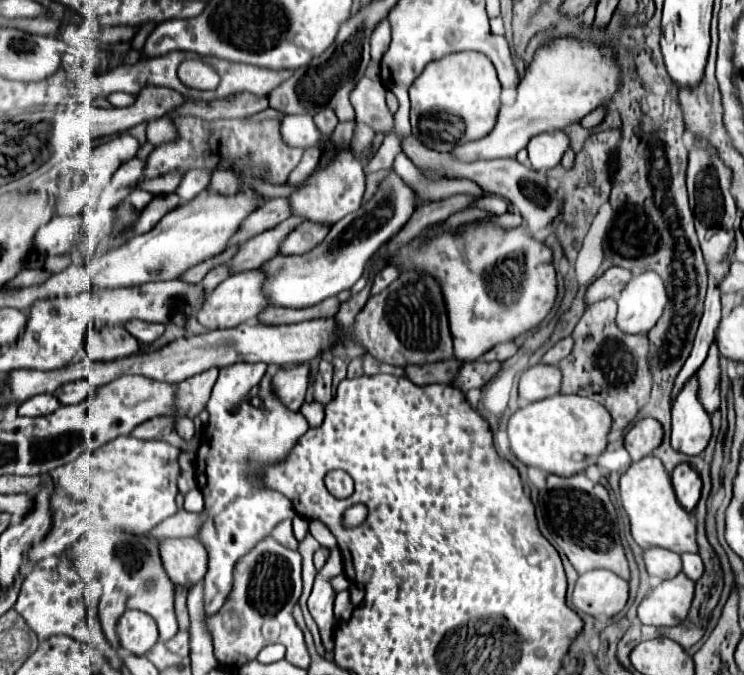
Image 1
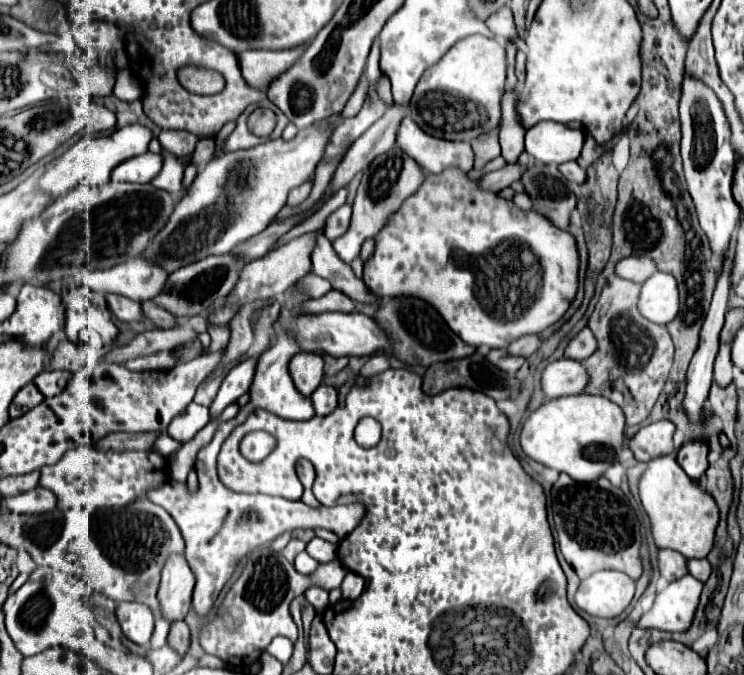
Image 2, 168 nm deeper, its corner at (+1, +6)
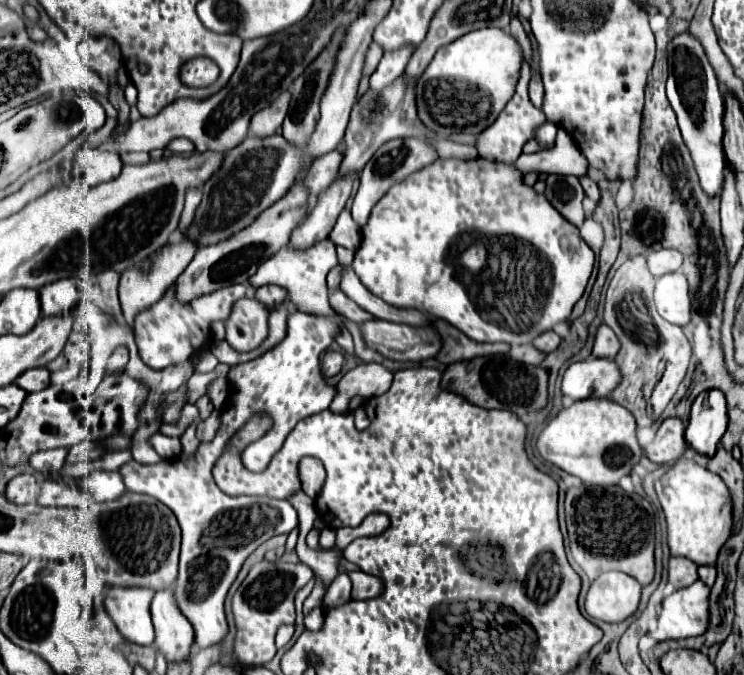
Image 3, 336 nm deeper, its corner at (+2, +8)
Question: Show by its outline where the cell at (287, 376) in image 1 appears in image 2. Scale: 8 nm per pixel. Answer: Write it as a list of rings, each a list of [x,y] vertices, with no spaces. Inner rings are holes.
[[[297,353],[289,361],[289,373],[299,393],[309,397],[323,379],[323,357],[319,353]]]

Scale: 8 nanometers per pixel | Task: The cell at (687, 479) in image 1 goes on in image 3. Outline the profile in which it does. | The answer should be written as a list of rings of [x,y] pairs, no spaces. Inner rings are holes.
[[[704,391],[692,403],[686,441],[706,457],[716,453],[716,445],[728,427],[728,409],[722,391]]]

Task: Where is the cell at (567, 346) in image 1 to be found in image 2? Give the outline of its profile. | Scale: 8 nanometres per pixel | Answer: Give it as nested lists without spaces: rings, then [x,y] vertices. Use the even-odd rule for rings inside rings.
[[[585,327],[585,329],[581,329],[581,331],[567,343],[563,355],[569,357],[569,359],[583,361],[583,359],[587,359],[595,349],[597,349],[595,337],[593,337],[593,333]]]

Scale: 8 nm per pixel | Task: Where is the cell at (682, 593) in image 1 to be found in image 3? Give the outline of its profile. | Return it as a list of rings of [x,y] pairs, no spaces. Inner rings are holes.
[[[696,581],[686,589],[678,589],[664,599],[658,617],[658,629],[648,633],[654,641],[698,637],[708,629],[708,595],[710,589]]]

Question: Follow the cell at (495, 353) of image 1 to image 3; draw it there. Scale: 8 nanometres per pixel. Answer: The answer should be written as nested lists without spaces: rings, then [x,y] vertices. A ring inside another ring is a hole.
[[[546,331],[546,333],[542,333],[540,337],[536,337],[532,345],[534,345],[536,349],[540,349],[542,353],[550,353],[550,351],[554,351],[554,349],[560,345],[560,341],[562,341],[560,335],[556,335],[554,331]]]

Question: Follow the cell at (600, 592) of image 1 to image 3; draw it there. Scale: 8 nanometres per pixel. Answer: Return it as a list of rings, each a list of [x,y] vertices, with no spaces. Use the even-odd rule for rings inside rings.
[[[608,571],[592,581],[586,595],[586,611],[600,621],[622,623],[636,613],[640,595],[642,585],[634,577],[622,571]]]

